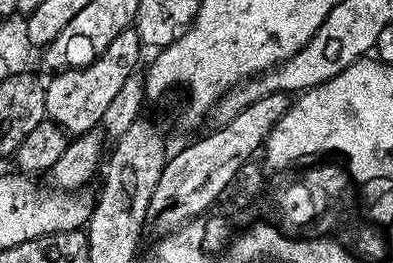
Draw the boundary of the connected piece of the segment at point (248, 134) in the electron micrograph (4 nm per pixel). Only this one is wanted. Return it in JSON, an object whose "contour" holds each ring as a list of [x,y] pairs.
{"contour":[[[290,95],[263,96],[255,100],[255,104],[249,104],[243,112],[239,112],[235,120],[213,128],[210,134],[203,135],[198,142],[183,147],[174,158],[172,155],[159,176],[159,184],[155,184],[155,192],[151,192],[145,217],[148,237],[150,234],[153,240],[160,240],[185,223],[200,219],[204,210],[211,209],[216,204],[217,197],[236,180],[245,161],[264,147],[269,133],[273,131],[275,124],[279,124],[279,120],[283,120],[290,105]]]}

